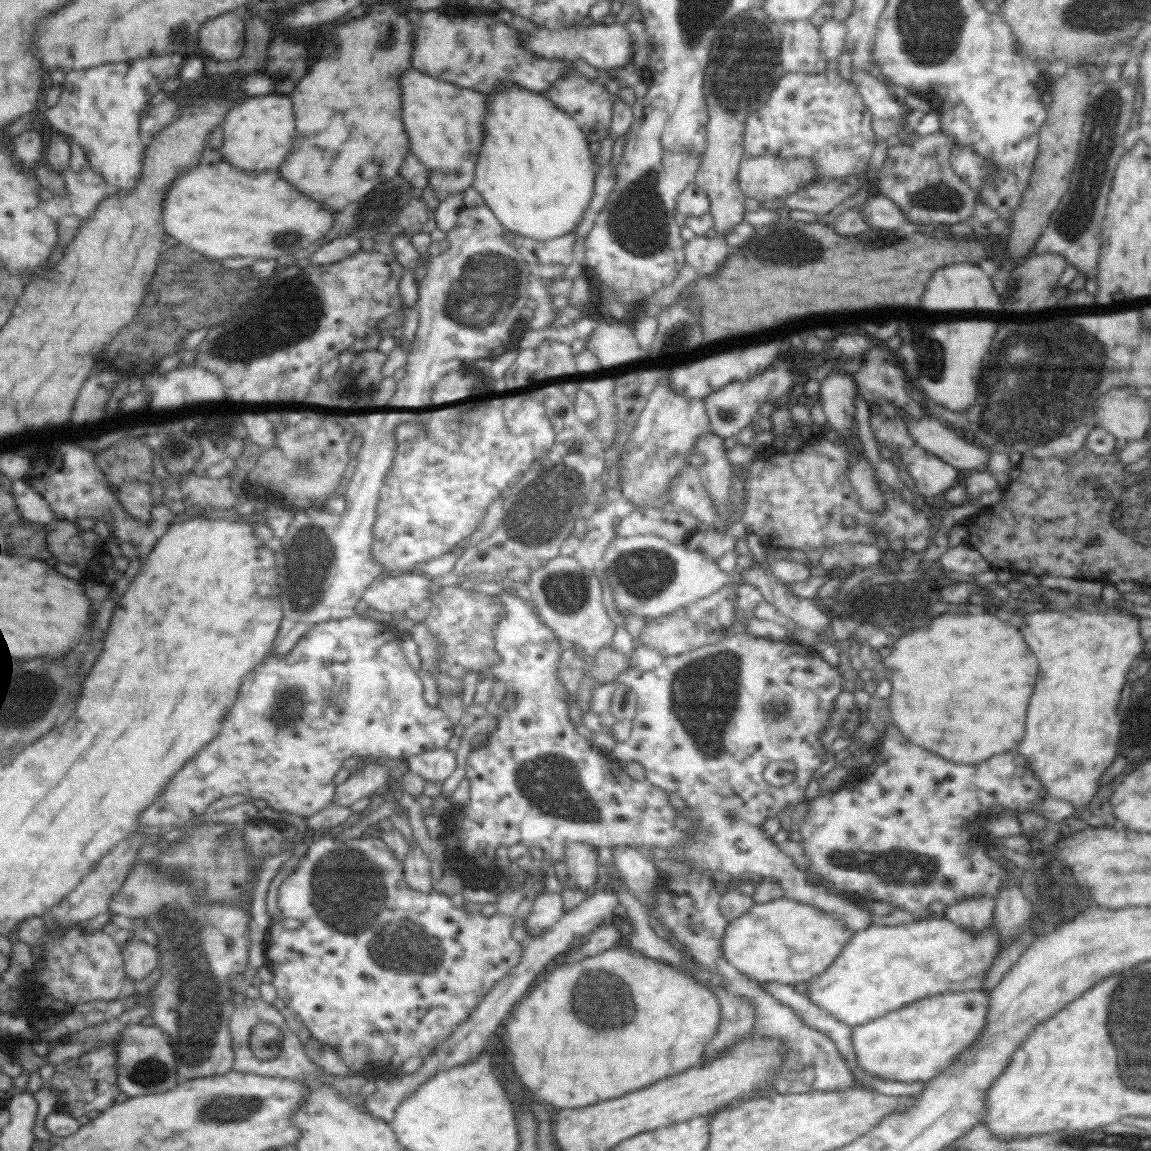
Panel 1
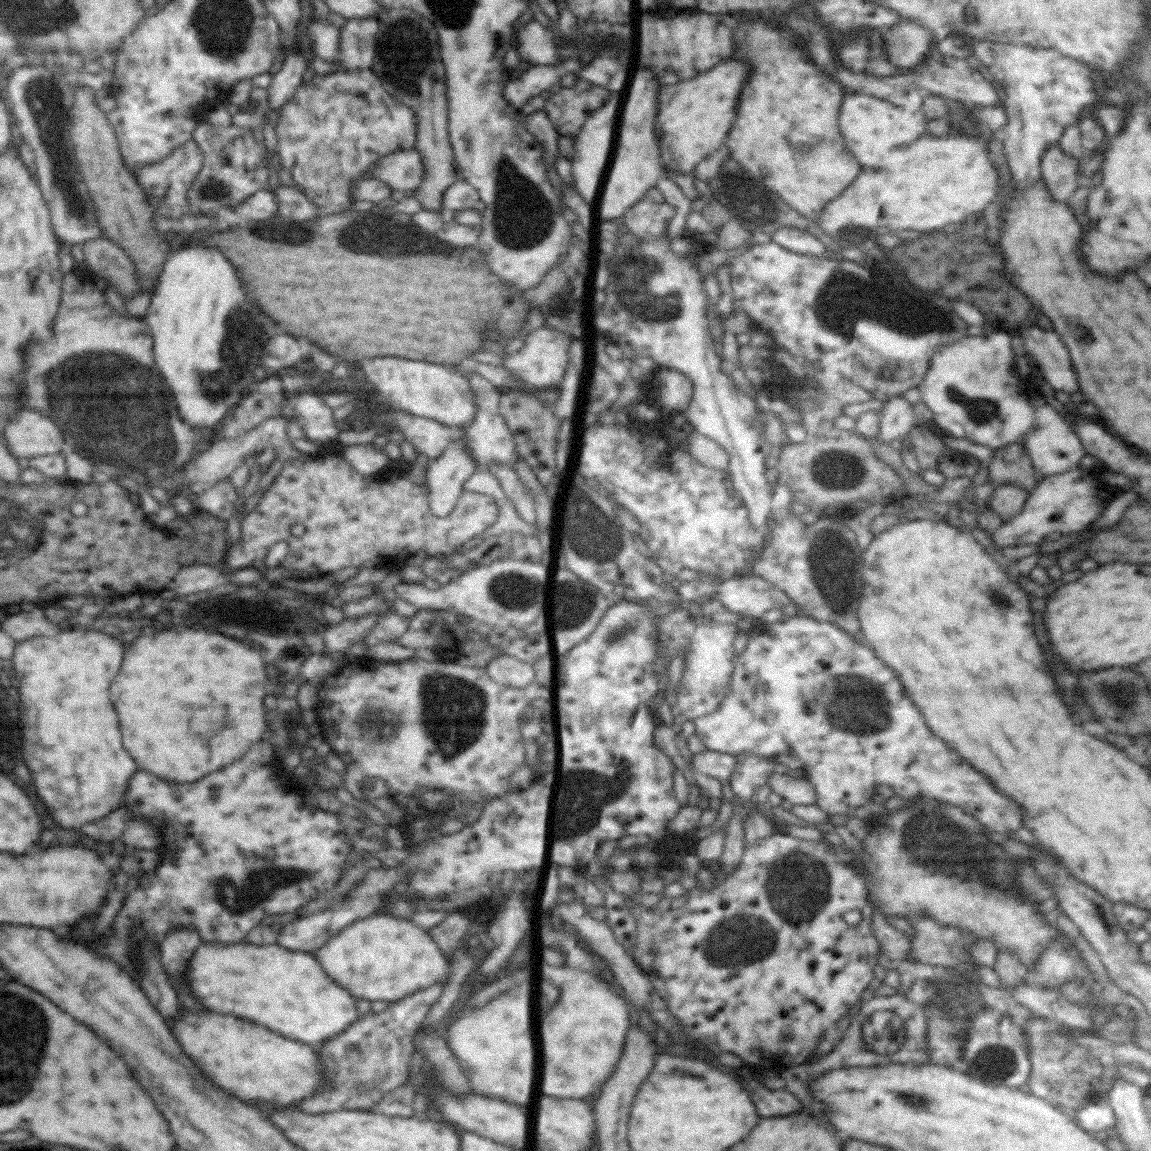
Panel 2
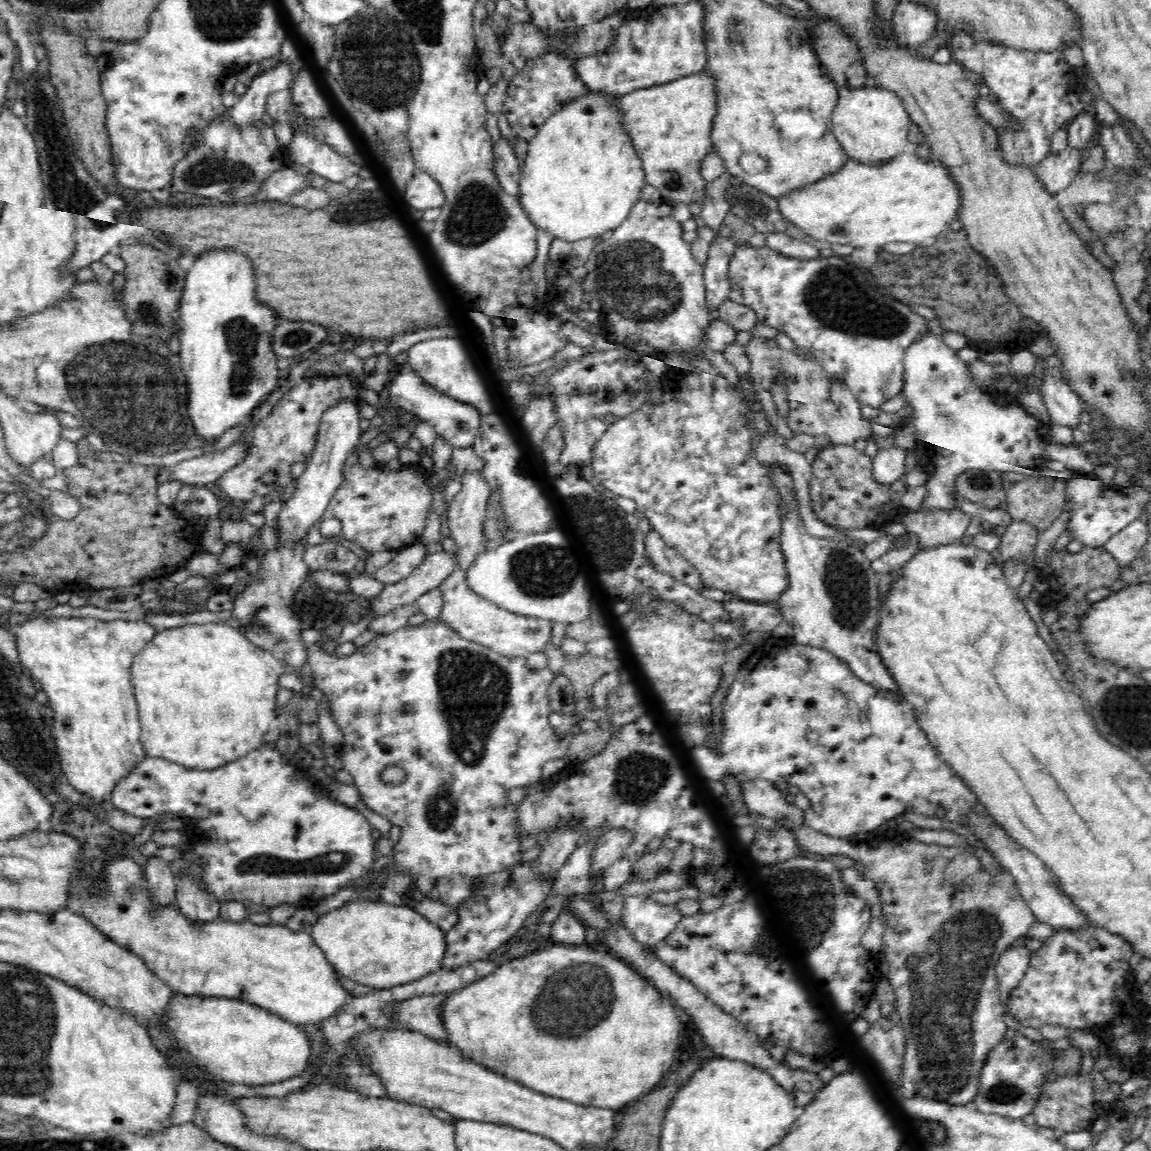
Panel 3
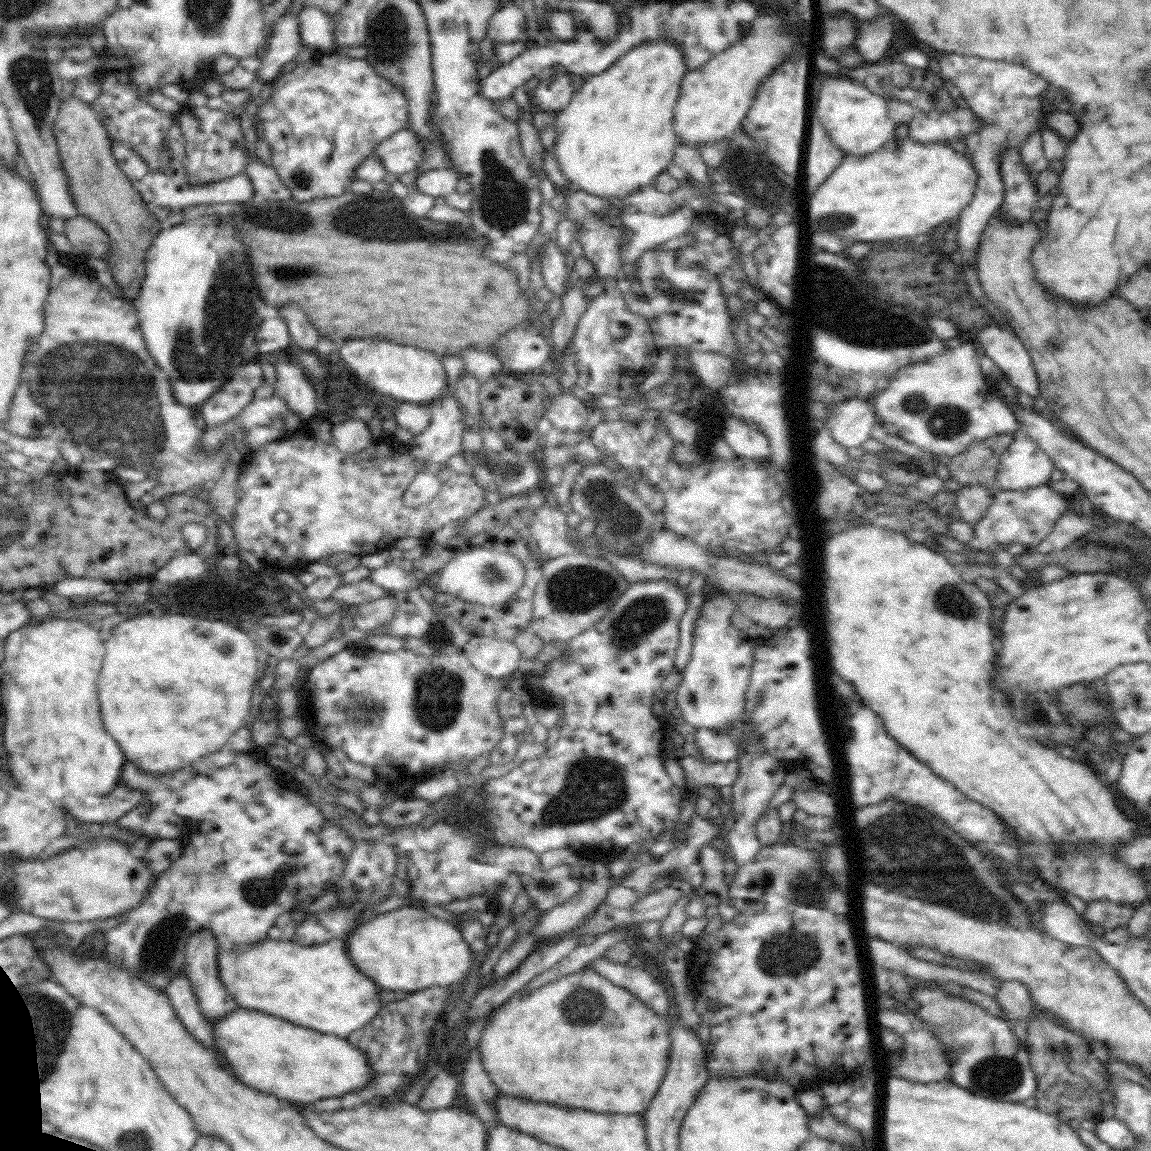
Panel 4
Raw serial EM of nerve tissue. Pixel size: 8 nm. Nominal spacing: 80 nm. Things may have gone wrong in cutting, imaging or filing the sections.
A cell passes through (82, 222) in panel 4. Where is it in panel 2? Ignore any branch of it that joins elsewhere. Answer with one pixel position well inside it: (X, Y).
(103, 256)

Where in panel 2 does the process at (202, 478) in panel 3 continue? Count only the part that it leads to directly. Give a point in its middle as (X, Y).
(220, 462)

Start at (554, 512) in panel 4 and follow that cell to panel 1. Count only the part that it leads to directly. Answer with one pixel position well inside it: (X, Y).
(599, 529)

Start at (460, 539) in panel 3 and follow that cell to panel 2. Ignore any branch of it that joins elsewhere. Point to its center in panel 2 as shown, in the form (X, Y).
(445, 475)

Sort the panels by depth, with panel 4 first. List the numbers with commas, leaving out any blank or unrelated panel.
4, 2, 1, 3

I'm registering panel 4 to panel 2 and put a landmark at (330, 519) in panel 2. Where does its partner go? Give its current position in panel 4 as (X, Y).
(313, 504)

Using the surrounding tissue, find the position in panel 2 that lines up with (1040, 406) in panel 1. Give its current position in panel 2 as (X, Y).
(108, 432)

